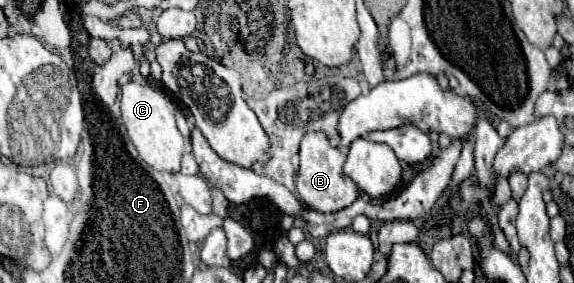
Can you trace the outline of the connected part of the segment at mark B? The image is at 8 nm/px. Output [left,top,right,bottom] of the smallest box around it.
[296,132,358,212]

